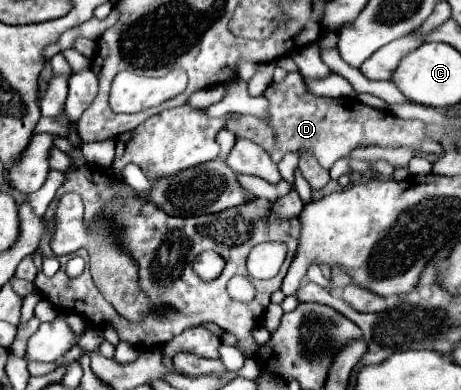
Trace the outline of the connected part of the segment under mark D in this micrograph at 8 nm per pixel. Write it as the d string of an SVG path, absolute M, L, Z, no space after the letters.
M288 73L282 83L274 83L274 91L264 91L262 95L264 95L264 97L268 99L268 103L270 103L270 107L268 107L268 117L266 117L266 119L260 119L260 117L254 117L254 115L230 115L230 117L226 119L226 129L232 131L236 137L246 137L246 139L258 143L260 147L264 147L264 149L270 153L270 157L272 157L274 163L282 161L286 153L296 153L296 155L300 155L300 153L308 151L308 153L312 153L312 155L318 159L318 163L320 163L324 169L330 169L338 159L348 157L354 149L358 149L358 147L350 147L350 149L340 151L342 147L348 147L348 145L412 147L412 145L420 143L420 151L422 151L422 153L438 153L438 155L440 155L440 153L444 151L438 143L432 143L432 141L424 139L424 133L422 133L422 131L424 131L424 123L422 123L422 121L394 117L394 115L390 115L390 113L386 113L386 111L372 109L372 107L368 107L368 105L364 105L364 103L360 103L358 99L352 99L352 97L348 97L348 101L346 101L346 99L318 97L318 95L314 95L314 93L308 91L308 87L306 87L306 83L304 83L304 79L302 79L300 73Z

